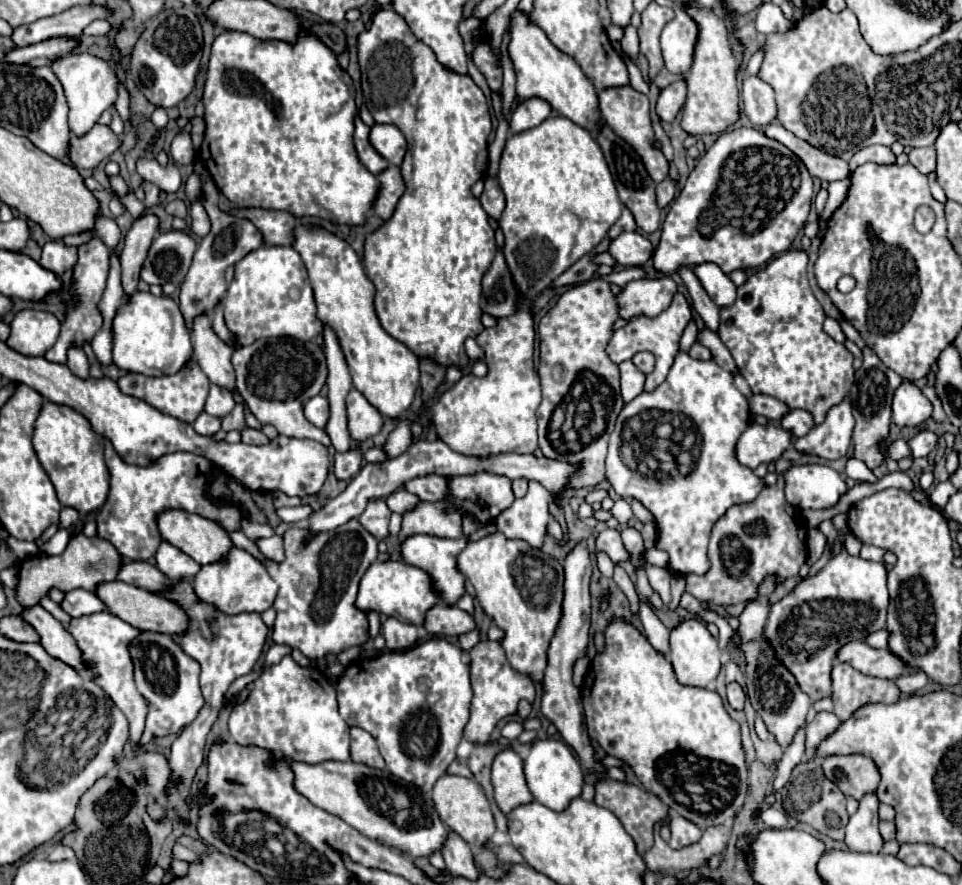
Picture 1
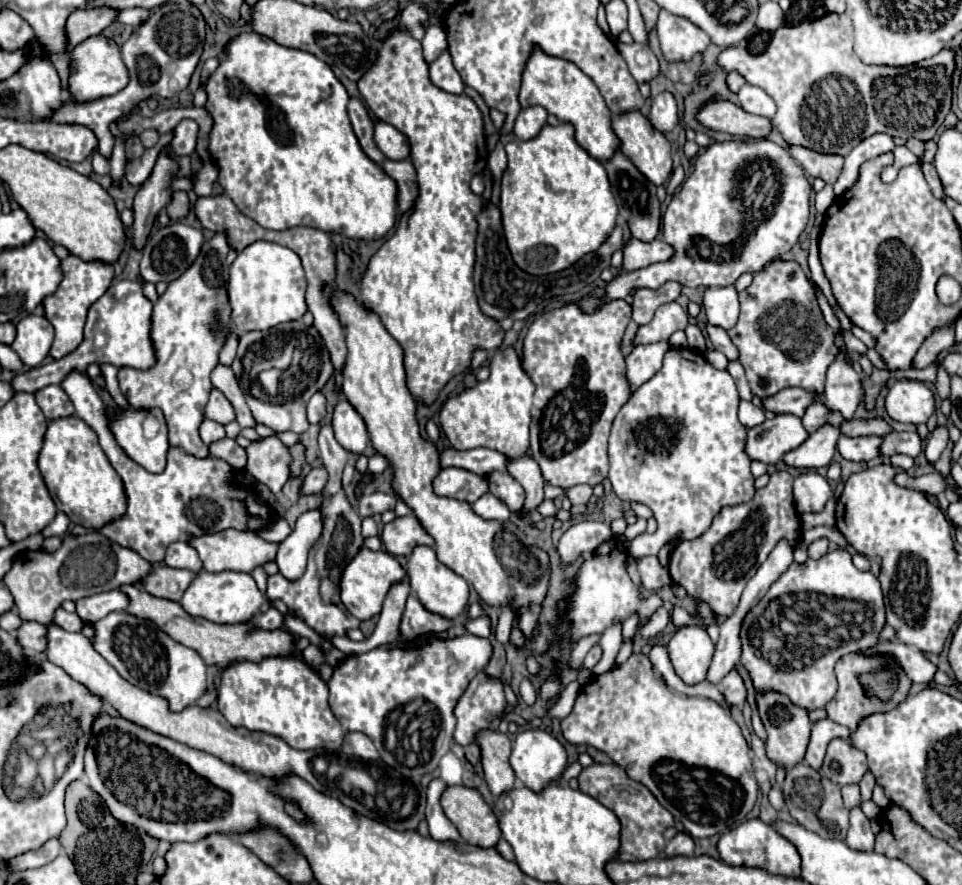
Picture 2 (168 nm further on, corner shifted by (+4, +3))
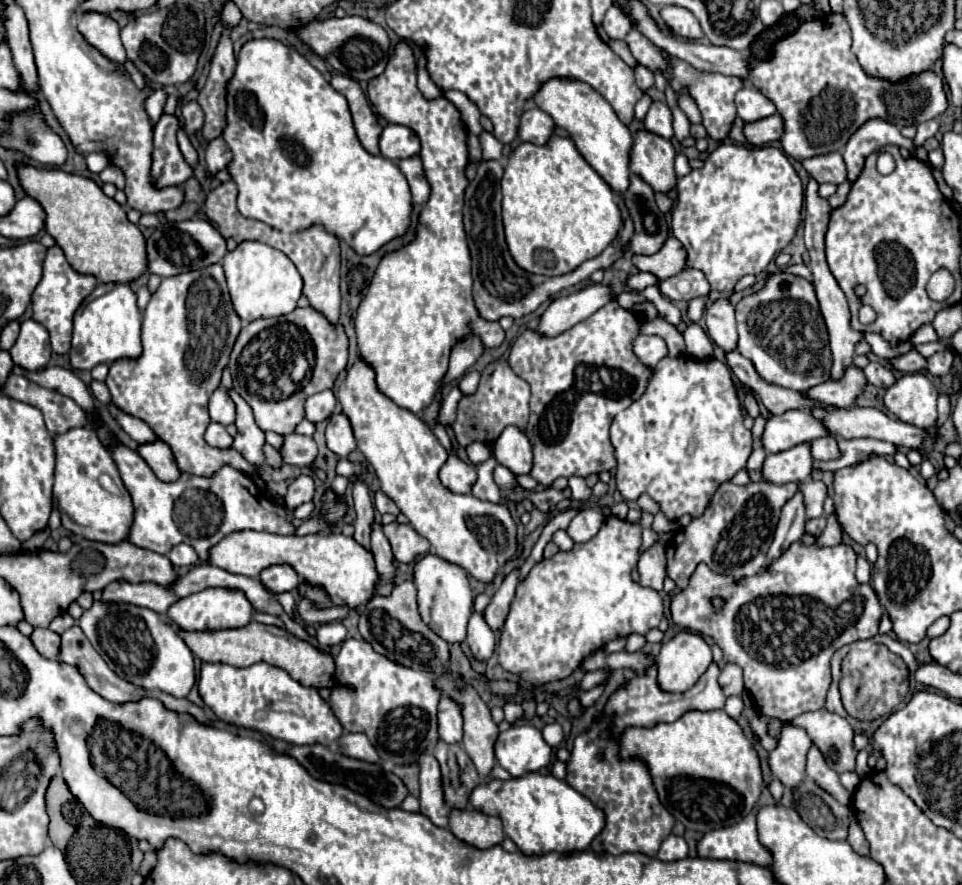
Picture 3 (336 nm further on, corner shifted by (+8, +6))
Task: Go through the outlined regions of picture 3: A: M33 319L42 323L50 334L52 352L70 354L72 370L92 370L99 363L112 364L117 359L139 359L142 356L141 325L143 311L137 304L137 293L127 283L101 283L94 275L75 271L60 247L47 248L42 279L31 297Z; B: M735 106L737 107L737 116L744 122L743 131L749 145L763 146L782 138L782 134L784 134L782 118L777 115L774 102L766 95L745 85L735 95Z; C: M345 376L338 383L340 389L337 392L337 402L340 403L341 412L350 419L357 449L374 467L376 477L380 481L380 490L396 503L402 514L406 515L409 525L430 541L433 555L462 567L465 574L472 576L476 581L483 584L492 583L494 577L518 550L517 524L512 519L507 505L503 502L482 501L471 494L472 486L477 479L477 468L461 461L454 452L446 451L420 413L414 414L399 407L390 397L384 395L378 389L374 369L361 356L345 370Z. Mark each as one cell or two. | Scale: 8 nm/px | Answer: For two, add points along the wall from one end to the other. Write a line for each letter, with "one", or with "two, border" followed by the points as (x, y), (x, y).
A: two, border (99, 282), (79, 304), (73, 315), (69, 352)
B: two, border (776, 114), (770, 114), (744, 123)
C: two, border (450, 453), (439, 468), (439, 480), (453, 492), (470, 494)

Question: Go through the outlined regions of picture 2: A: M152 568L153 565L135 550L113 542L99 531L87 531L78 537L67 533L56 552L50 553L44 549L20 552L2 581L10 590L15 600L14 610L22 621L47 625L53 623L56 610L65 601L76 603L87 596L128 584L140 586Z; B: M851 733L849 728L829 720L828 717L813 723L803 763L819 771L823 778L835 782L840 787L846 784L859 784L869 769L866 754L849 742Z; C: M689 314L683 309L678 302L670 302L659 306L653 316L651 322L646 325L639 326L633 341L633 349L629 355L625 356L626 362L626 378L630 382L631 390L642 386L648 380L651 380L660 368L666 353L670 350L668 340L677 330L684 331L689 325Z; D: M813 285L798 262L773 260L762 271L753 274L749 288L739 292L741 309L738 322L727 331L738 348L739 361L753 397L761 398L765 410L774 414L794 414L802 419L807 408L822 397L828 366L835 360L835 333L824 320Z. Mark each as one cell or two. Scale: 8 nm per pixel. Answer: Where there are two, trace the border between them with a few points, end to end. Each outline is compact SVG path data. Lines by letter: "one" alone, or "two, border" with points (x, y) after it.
A: one
B: two, border (848, 739), (834, 737), (827, 744), (819, 770)
C: two, border (667, 341), (658, 340), (651, 343), (637, 343), (634, 346)
D: two, border (818, 397), (813, 390), (804, 387), (788, 386), (769, 395), (763, 401)

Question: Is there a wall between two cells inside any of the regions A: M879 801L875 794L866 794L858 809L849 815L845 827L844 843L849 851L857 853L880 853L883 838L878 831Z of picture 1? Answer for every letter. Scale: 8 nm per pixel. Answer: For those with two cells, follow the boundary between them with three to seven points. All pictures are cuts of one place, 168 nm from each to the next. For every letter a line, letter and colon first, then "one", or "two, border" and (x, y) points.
A: one

